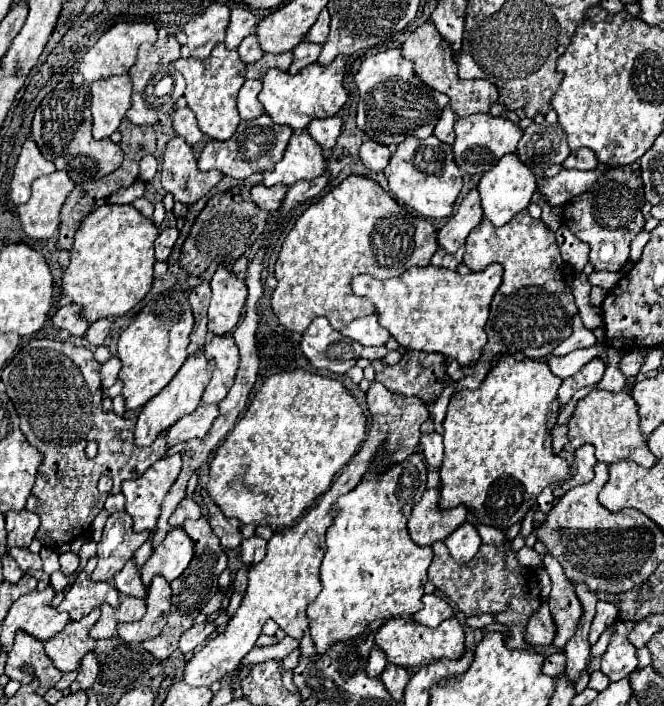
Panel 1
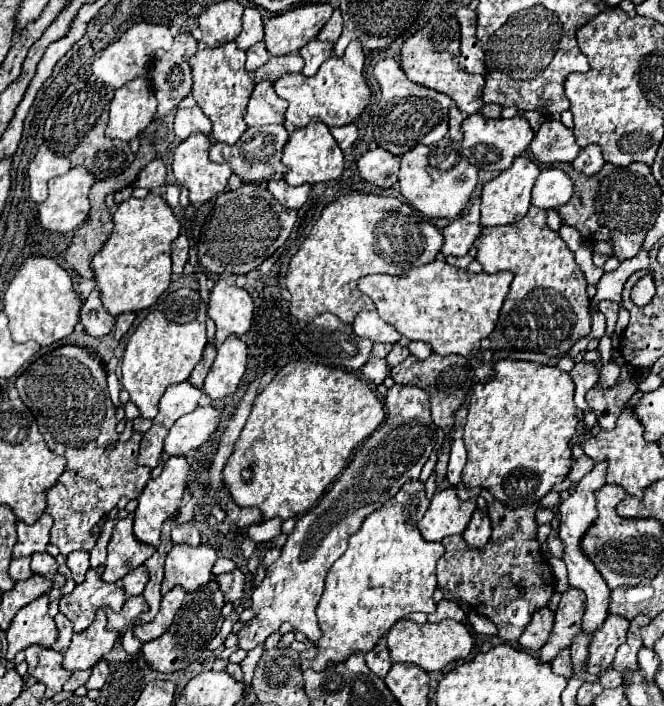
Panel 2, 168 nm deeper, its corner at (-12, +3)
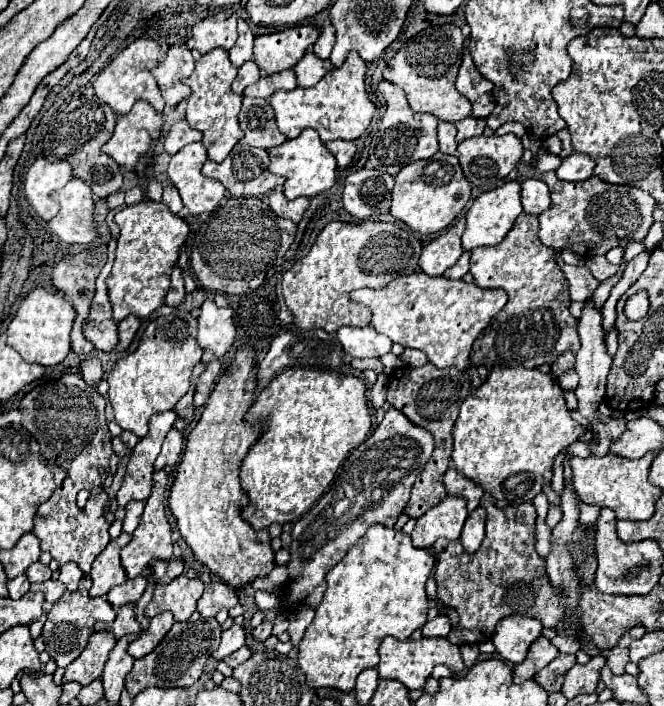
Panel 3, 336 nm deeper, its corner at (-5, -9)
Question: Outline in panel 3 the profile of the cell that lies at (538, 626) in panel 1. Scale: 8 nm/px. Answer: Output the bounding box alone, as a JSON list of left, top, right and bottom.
[493,616,543,664]

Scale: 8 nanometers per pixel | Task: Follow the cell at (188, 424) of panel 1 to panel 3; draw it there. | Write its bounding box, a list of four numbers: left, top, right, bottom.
[155,428,185,470]

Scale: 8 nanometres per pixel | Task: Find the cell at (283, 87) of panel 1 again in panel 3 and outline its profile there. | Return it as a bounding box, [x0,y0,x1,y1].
[269,50,375,142]

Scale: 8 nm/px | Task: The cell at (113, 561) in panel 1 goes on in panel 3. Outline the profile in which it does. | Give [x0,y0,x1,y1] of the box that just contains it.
[89,532,131,596]

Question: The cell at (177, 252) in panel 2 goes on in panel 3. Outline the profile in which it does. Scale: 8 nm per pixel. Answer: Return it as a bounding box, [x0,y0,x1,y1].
[165,266,185,306]

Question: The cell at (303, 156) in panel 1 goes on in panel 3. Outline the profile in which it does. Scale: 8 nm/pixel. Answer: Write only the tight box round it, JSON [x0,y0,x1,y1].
[269,128,337,200]

